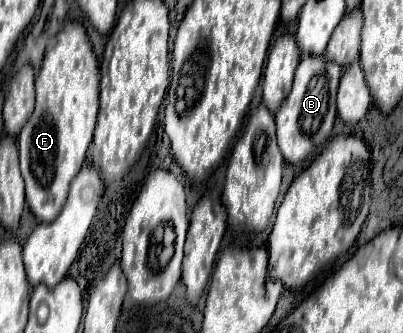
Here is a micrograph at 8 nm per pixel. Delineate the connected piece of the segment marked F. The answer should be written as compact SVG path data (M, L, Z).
M70 21L58 33L56 43L46 49L42 69L36 75L36 109L18 135L26 203L42 223L58 217L66 203L70 183L86 159L98 117L98 83L98 61L88 35L78 21Z

